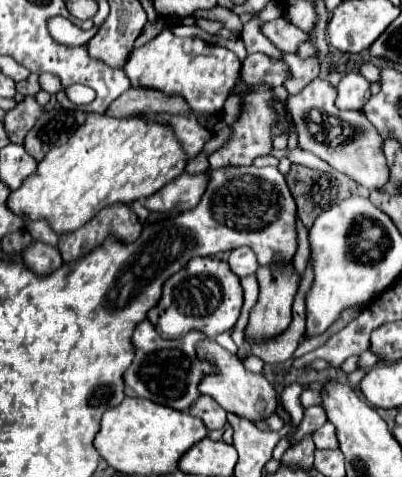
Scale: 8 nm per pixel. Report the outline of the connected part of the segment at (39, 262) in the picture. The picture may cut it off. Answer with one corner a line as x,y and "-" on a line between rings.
36,240
24,250
22,258
38,274
52,272
52,270
56,270
62,264
62,256
60,256
60,250
56,246
50,246
50,244
44,244
44,242
36,242

